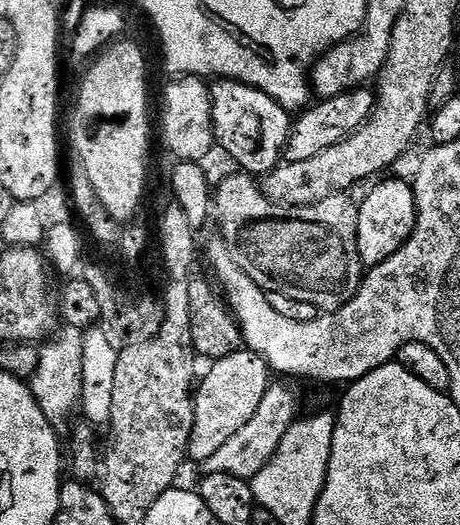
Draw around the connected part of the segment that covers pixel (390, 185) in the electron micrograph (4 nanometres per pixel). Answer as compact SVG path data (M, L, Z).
M384 177L375 184L376 188L358 206L358 253L365 268L377 267L382 261L394 257L416 228L416 193L411 182Z

